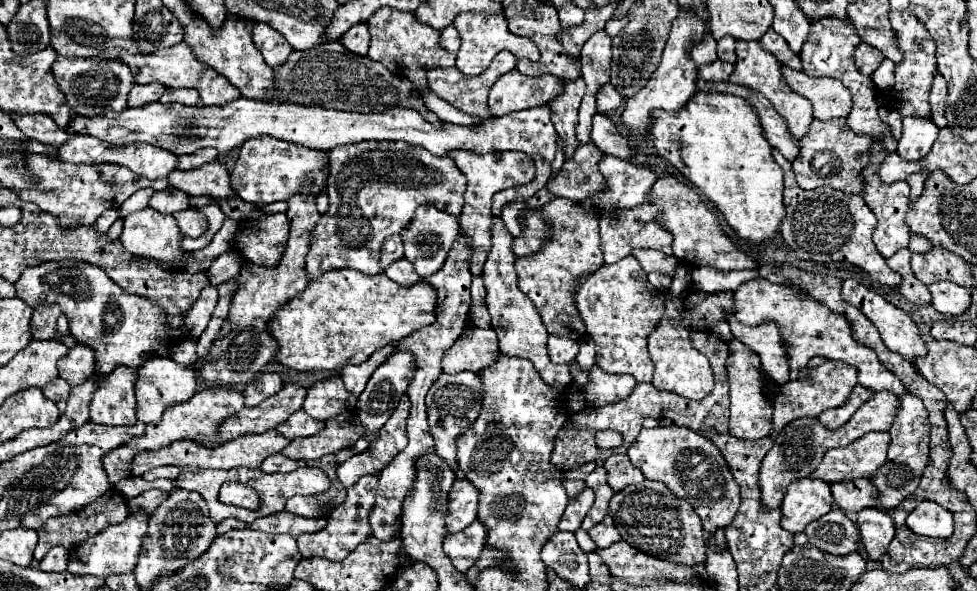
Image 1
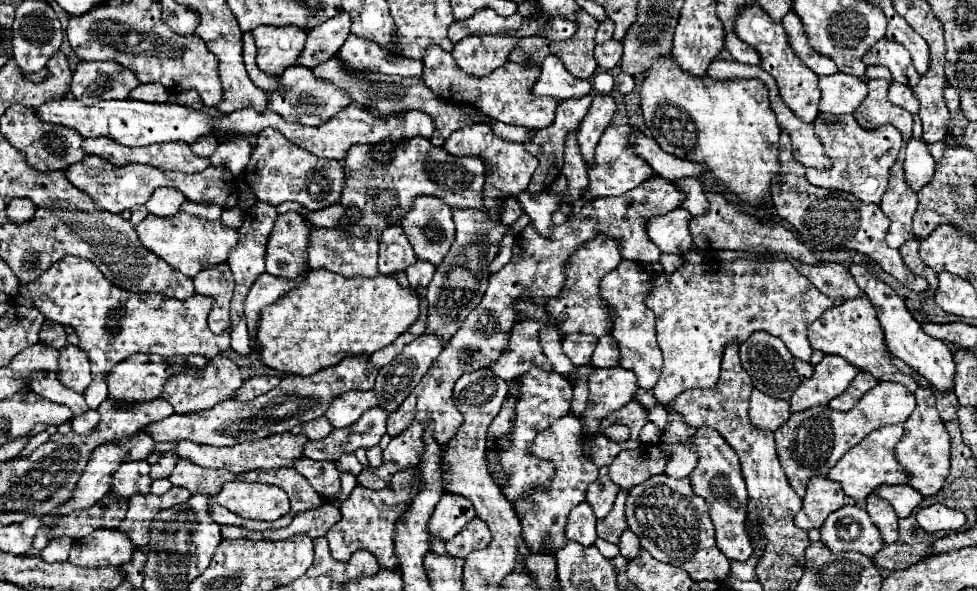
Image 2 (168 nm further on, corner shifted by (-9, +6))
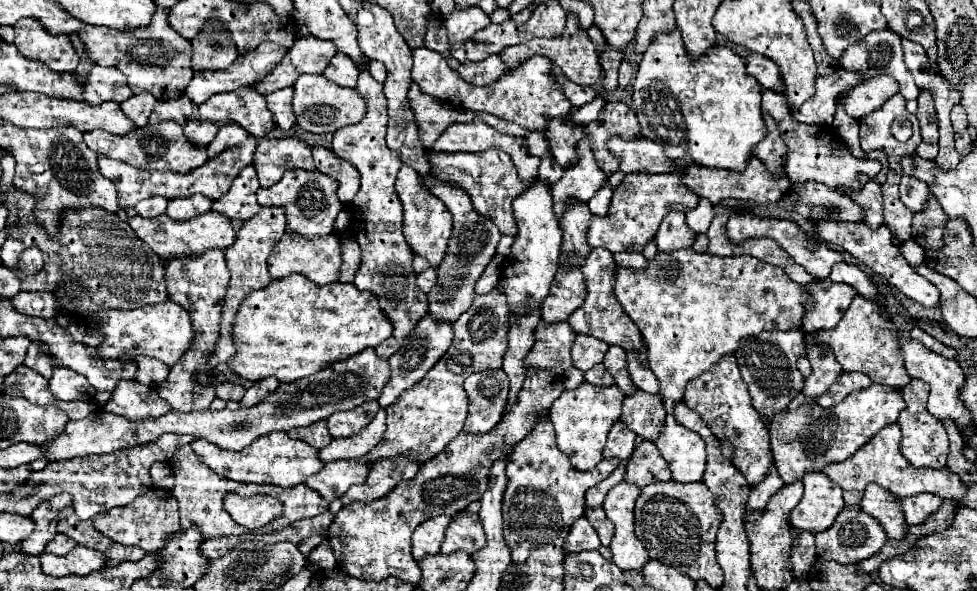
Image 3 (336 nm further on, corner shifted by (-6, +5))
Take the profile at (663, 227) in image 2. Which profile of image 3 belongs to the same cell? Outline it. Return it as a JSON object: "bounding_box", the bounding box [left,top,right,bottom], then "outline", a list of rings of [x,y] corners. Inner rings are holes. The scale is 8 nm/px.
{"bounding_box":[655,210,695,252],"outline":[[[677,210],[667,212],[655,234],[655,242],[661,252],[675,252],[681,248],[689,248],[693,240],[695,240],[695,232],[687,228],[685,212],[677,212]]]}

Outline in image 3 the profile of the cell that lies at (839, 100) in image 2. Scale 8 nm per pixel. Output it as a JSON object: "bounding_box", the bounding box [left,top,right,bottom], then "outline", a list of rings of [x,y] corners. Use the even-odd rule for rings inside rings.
{"bounding_box":[841,74,899,118],"outline":[[[887,74],[873,76],[871,80],[865,80],[859,86],[855,86],[853,90],[849,90],[849,94],[843,98],[841,106],[849,116],[863,118],[869,112],[877,110],[895,92],[899,92],[899,84],[891,76],[887,76]]]}

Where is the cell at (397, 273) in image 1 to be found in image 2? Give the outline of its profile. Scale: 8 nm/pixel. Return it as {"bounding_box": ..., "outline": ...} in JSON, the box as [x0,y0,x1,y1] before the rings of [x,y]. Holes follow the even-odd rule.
{"bounding_box":[406,261,436,291],"outline":[[[416,261],[414,265],[410,265],[406,269],[406,275],[410,279],[410,285],[414,291],[424,291],[434,275],[436,267],[432,263],[424,263],[424,261]]]}

